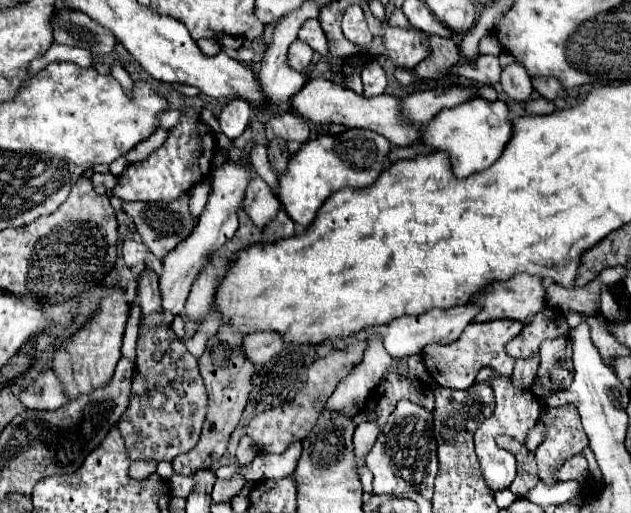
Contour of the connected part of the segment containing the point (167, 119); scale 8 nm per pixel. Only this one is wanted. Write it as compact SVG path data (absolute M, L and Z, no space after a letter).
M167 110L167 112L163 112L163 114L161 114L161 128L171 130L173 126L177 126L179 116L181 116L179 110Z

